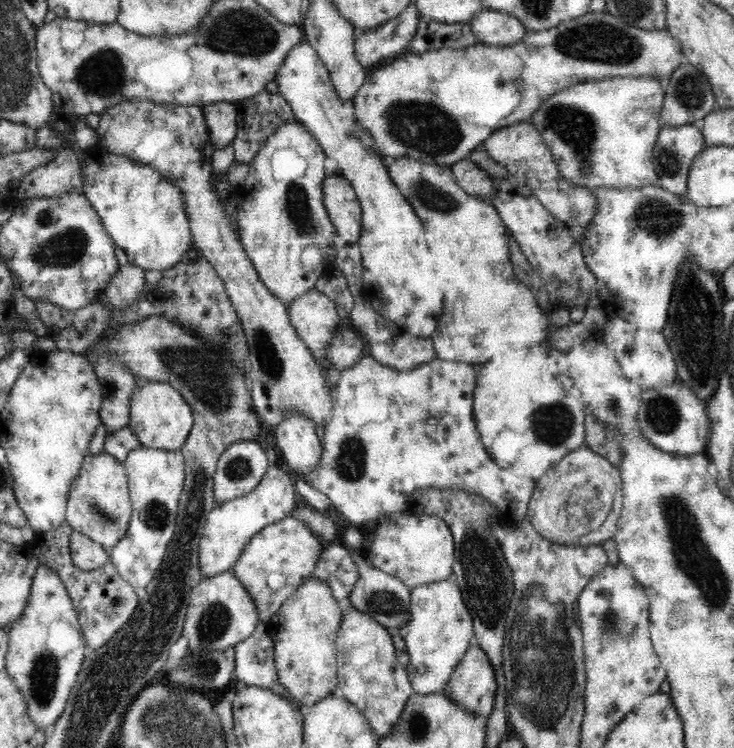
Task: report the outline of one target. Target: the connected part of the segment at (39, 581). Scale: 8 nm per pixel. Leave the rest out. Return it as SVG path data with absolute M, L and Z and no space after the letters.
M45 565L37 568L26 608L9 624L8 635L7 671L24 695L32 722L37 729L46 730L64 712L87 647L78 613L57 572Z

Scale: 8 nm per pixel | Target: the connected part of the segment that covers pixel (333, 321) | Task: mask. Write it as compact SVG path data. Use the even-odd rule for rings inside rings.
M315 288L310 290L308 294L296 298L294 302L290 302L288 306L289 317L292 323L292 326L296 329L298 336L302 339L302 342L310 349L312 356L320 362L320 366L325 370L326 381L330 383L332 390L337 386L337 376L338 373L335 373L334 368L332 368L332 363L326 359L326 348L332 340L332 336L336 334L338 330L338 324L341 317L337 313L336 303L329 297L318 292Z

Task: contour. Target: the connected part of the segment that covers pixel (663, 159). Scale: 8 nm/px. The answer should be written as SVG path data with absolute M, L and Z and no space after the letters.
M699 124L661 127L652 157L658 184L674 195L687 198L690 165L703 149L704 141Z

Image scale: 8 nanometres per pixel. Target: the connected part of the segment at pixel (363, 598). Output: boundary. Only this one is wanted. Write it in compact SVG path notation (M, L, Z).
M348 548L352 553L358 569L360 569L360 578L354 584L349 599L354 609L358 609L374 618L382 626L390 628L400 628L402 624L408 622L410 618L410 592L411 588L406 586L399 578L390 576L382 570L374 567L365 555L358 554Z

